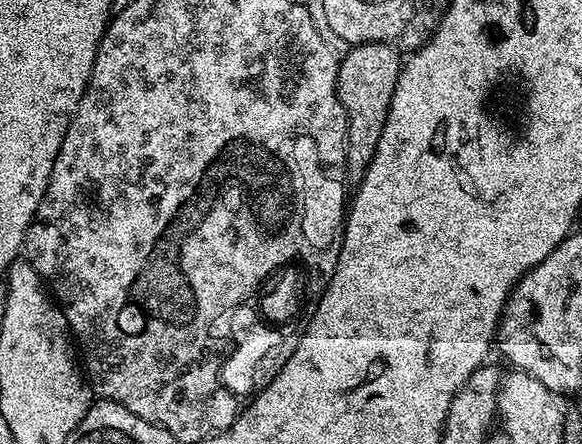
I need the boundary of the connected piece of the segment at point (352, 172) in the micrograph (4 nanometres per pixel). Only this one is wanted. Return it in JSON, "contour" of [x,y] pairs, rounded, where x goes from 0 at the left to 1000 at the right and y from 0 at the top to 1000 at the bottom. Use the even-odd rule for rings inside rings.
{"contour":[[[651,95],[610,99],[595,117],[600,119],[584,128],[579,149],[579,218],[596,266],[593,394],[598,412],[612,419],[651,338],[651,311],[658,311],[658,284],[665,284],[665,257],[686,185],[692,126],[675,101]]]}

